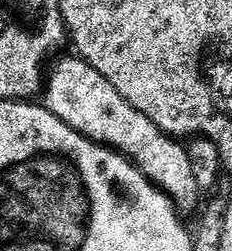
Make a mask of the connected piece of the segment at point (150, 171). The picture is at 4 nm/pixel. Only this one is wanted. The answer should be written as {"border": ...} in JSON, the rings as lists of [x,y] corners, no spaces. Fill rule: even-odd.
{"border":[[[70,53],[66,59],[58,58],[52,64],[53,72],[48,72],[43,83],[43,105],[63,125],[73,127],[94,143],[100,143],[116,152],[123,152],[126,159],[133,160],[155,186],[161,188],[182,212],[193,211],[197,198],[203,195],[196,183],[191,165],[188,146],[182,140],[173,138],[159,129],[147,113],[141,113],[99,69],[95,69],[86,59]]]}

